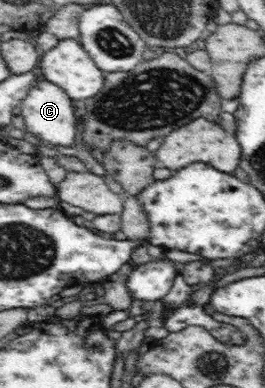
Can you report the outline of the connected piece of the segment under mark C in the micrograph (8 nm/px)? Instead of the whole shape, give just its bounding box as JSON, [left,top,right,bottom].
[20,78,79,148]

